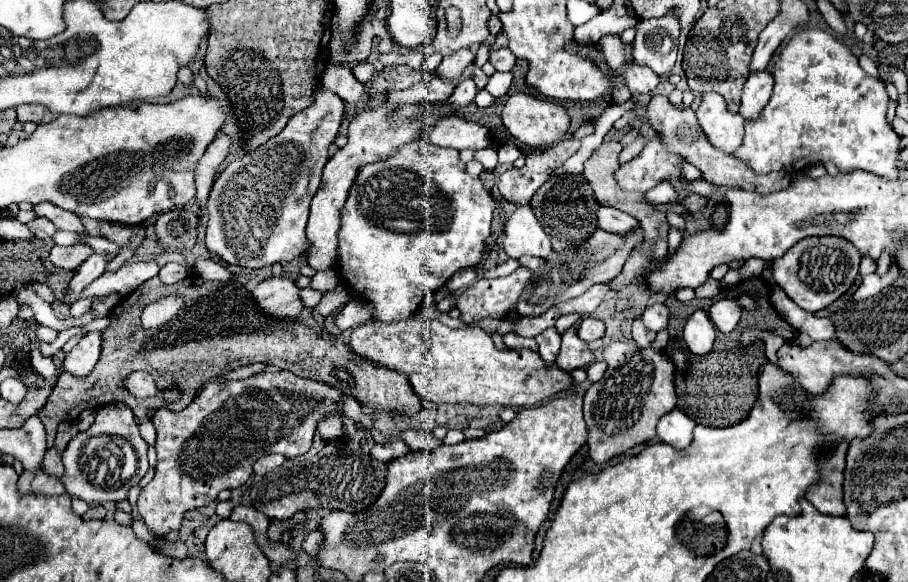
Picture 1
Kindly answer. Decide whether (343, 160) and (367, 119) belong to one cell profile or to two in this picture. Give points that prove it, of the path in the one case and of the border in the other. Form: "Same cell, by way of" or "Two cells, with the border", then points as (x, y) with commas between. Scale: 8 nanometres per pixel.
Same cell, by way of (345, 152), (357, 134)

